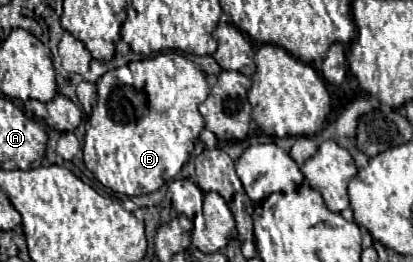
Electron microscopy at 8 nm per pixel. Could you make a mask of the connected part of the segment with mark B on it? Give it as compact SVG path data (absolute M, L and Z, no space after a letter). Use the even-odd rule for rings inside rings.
M160 53L126 67L132 73L135 89L146 91L146 115L134 119L134 123L114 123L114 119L106 115L106 103L98 99L84 137L84 165L104 187L132 197L158 191L164 183L170 183L190 159L194 141L204 129L198 105L206 99L210 87L198 65L180 53ZM148 79L150 87L144 87Z

